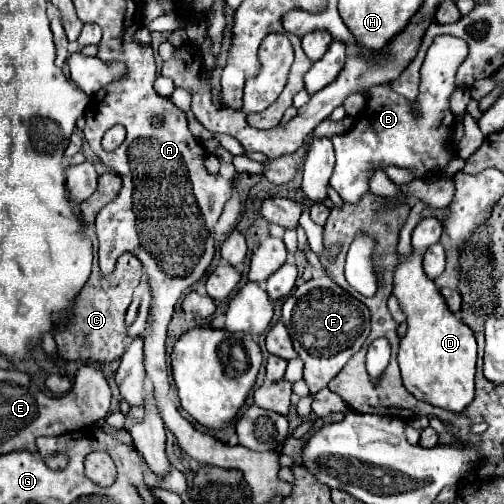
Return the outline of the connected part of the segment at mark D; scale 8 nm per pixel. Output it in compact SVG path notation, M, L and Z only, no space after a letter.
M412 250L410 256L398 254L392 294L396 296L408 326L398 350L404 386L418 400L432 406L440 406L450 412L464 410L474 400L476 338L474 332L448 310L436 282L424 274L420 252Z

